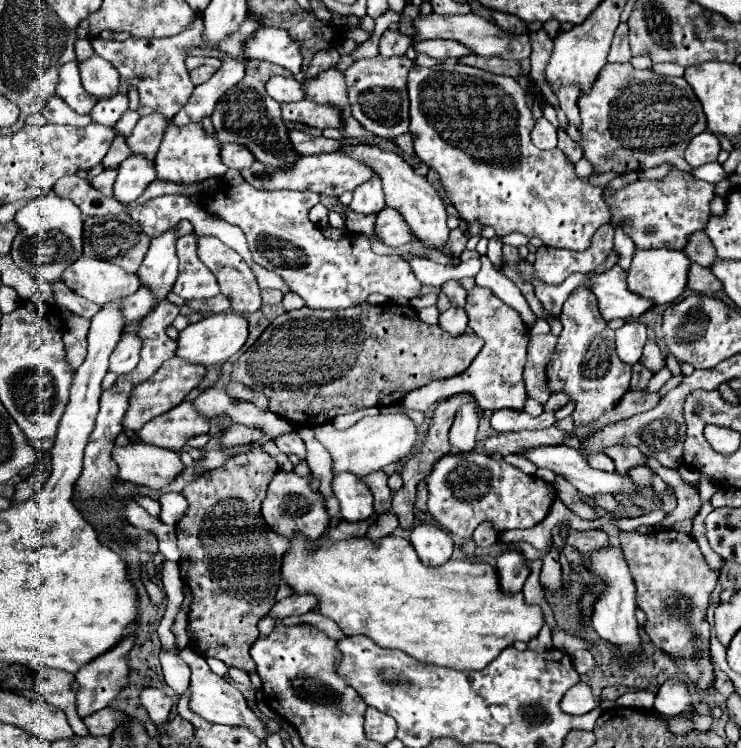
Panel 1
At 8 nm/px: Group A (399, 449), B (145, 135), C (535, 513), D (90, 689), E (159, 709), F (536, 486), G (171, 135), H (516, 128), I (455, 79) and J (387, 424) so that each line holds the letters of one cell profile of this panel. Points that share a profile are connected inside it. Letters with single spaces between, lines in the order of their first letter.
A J
B
C F
D
E
G
H I

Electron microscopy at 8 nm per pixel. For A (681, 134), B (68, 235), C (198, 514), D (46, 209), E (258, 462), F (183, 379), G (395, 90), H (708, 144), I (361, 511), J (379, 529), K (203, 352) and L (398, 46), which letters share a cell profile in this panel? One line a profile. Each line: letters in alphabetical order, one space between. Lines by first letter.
A
B D
C E
F
G
H
I
J
K
L

